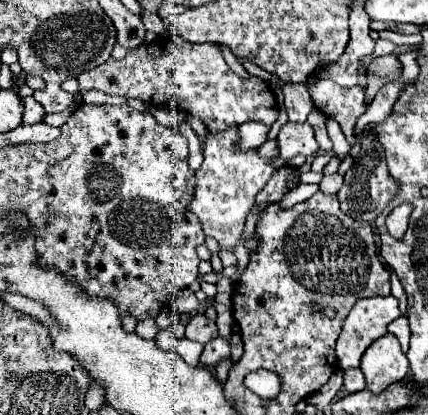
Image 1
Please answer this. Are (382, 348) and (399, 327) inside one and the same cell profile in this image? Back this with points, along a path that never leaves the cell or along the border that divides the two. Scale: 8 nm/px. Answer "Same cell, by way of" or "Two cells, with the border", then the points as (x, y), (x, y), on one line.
Two cells, with the border (387, 332), (393, 333), (398, 338), (398, 341), (401, 345), (401, 350), (406, 354)

